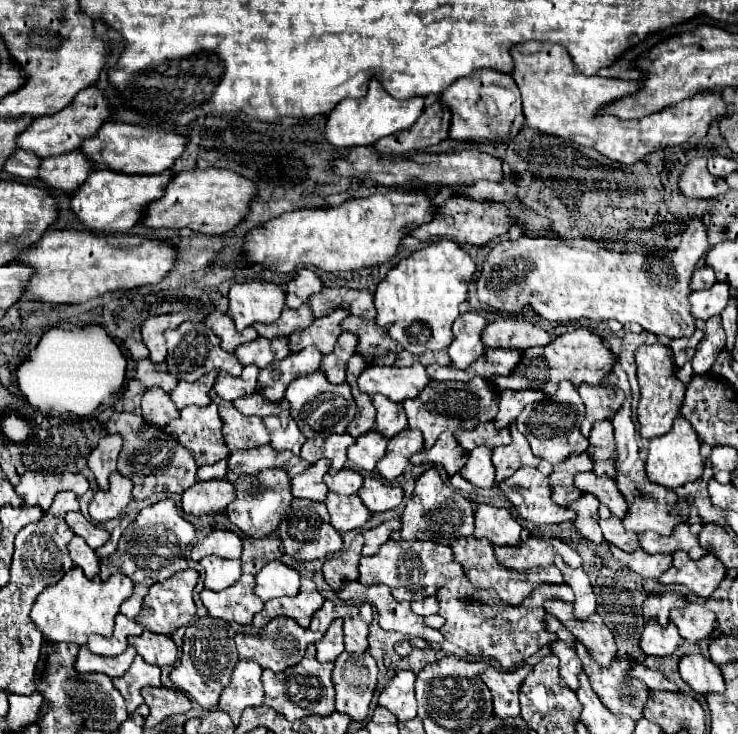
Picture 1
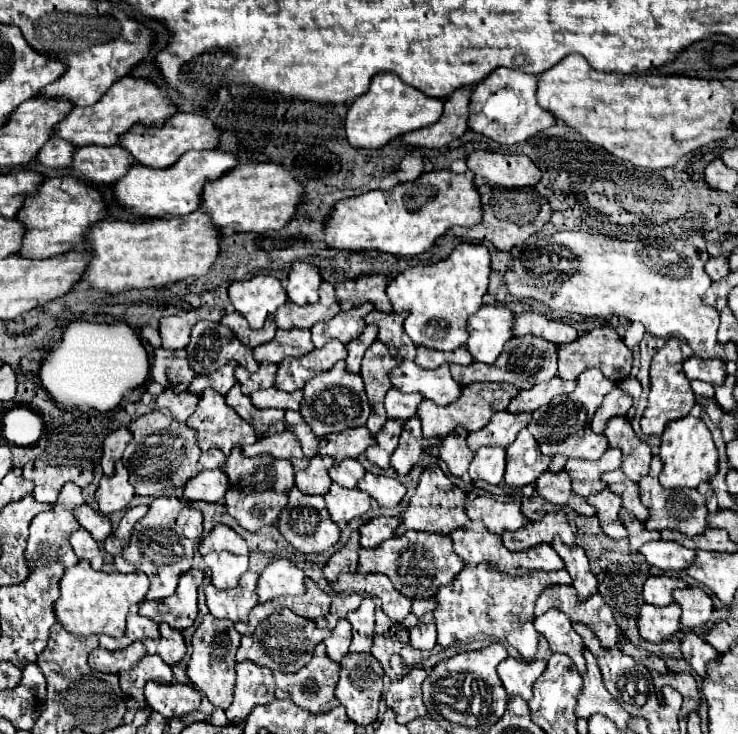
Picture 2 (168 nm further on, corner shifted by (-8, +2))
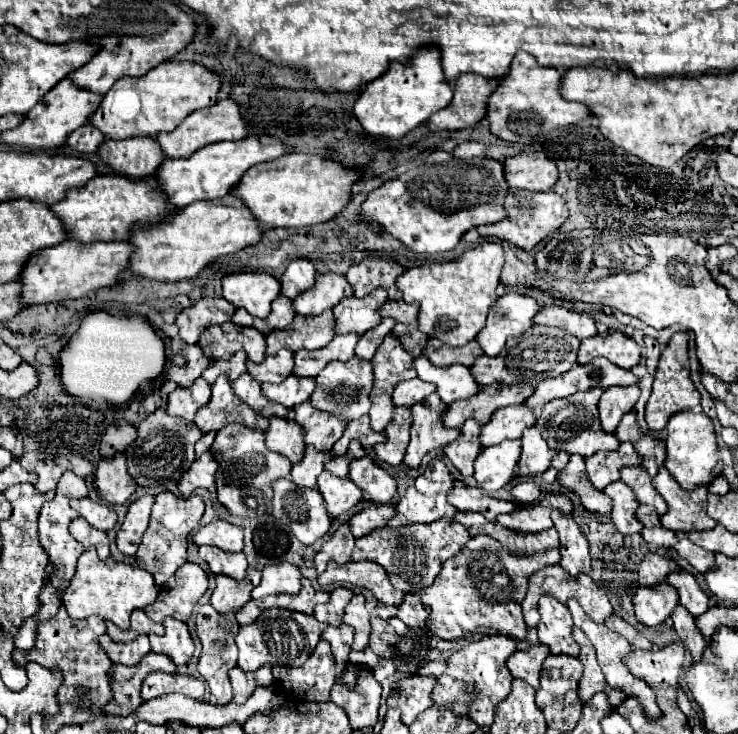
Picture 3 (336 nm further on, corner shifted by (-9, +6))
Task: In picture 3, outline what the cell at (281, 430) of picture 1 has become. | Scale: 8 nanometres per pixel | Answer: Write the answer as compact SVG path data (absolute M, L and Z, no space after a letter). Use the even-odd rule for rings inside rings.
M310 402L296 404L292 414L294 420L306 430L306 444L312 444L320 452L332 452L334 442L348 426L348 420L338 420L338 416L330 416L330 412L318 412L318 408L314 408Z

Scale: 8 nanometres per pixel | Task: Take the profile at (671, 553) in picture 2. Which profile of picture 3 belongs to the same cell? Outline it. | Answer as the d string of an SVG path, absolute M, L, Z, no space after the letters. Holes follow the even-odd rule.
M678 532L678 546L676 546L678 554L684 556L700 574L706 574L708 570L716 568L714 566L714 552L706 552L704 548L698 548L696 544L690 544L690 540L686 538L686 534Z

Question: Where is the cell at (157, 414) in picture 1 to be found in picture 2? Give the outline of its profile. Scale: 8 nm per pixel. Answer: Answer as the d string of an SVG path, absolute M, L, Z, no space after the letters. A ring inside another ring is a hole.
M165 388L157 400L155 400L155 406L157 408L167 408L175 420L179 422L187 422L187 418L195 412L197 408L197 402L199 398L195 394L189 394L189 392L183 392L183 394L175 394L171 388Z

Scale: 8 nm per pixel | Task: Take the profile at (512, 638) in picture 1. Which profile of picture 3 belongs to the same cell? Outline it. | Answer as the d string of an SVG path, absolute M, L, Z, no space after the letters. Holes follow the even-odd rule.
M474 536L466 542L466 548L442 564L442 572L434 584L418 592L424 606L430 608L428 630L436 638L454 640L478 626L496 630L498 634L512 636L518 640L526 638L528 626L522 616L522 600L526 596L528 576L540 568L560 562L560 552L556 548L536 552L536 556L516 556L502 548L492 536Z

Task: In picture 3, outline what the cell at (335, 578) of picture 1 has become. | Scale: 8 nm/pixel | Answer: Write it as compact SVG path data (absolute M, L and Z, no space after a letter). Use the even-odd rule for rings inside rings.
M342 524L330 540L326 540L320 548L320 552L314 556L314 566L316 566L316 572L322 574L326 570L326 564L330 560L338 562L338 564L344 564L350 560L350 554L354 550L354 536L350 532L350 526L348 524Z

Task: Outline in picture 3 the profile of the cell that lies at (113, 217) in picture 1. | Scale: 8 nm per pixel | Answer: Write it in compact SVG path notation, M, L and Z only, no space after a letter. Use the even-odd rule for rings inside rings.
M262 136L262 138L244 138L234 142L216 142L208 144L202 150L194 152L190 158L166 158L158 168L158 184L170 196L170 202L178 208L184 208L196 200L216 200L226 196L236 188L244 172L260 162L270 162L274 158L290 154L292 148L282 144L276 138Z

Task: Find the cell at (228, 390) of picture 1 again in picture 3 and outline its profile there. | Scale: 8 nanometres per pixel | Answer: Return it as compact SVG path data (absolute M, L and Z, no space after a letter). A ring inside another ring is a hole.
M280 350L274 356L266 356L260 364L254 364L252 360L246 360L248 374L258 380L260 384L264 382L282 382L292 374L294 368L294 352L290 350Z

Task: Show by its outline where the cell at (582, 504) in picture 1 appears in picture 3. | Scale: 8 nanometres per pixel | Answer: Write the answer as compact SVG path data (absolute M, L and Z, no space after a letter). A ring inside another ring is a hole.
M622 480L610 484L604 490L612 500L614 500L614 510L612 510L612 522L618 528L620 534L634 534L642 530L642 522L634 516L638 510L638 498L634 496L632 488L622 484Z

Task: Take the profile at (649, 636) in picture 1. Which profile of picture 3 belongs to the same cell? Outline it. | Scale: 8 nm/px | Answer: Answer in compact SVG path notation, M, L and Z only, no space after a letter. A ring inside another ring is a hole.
M662 582L658 588L638 588L634 594L634 608L640 622L646 626L662 624L666 618L670 618L672 610L678 604L678 592L670 588L670 584Z

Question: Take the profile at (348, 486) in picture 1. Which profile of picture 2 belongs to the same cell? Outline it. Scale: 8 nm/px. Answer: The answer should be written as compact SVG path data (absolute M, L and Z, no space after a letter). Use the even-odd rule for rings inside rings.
M347 458L339 466L333 466L329 470L331 480L341 484L341 486L345 486L345 488L355 488L363 474L365 474L365 468L357 460L353 460L353 458Z

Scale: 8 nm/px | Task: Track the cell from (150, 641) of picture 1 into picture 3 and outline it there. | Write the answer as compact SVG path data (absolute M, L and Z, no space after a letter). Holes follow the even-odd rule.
M166 618L164 626L166 626L164 636L150 636L152 650L168 654L176 666L186 664L194 654L194 642L188 632L188 626L174 618Z

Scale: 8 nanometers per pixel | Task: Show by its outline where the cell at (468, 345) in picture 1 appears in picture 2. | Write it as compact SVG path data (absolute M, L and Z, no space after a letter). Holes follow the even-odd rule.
M481 306L469 316L469 340L467 350L477 362L493 364L501 354L501 348L511 338L513 312L499 306Z

